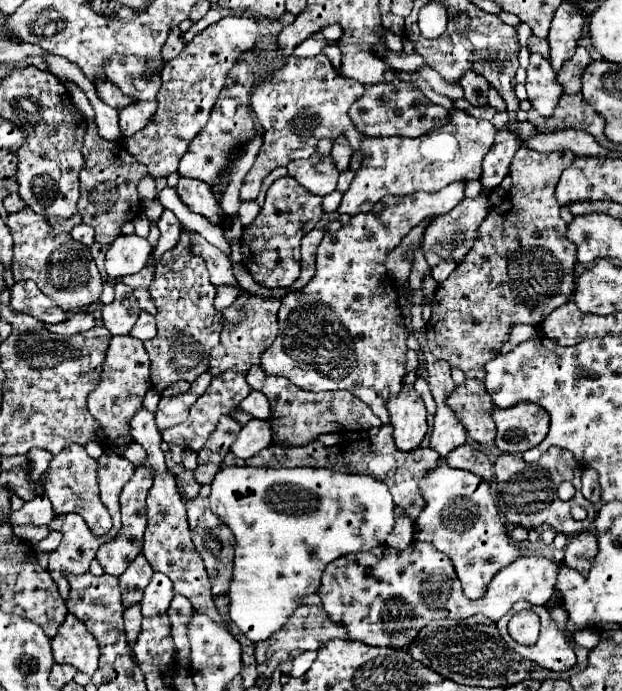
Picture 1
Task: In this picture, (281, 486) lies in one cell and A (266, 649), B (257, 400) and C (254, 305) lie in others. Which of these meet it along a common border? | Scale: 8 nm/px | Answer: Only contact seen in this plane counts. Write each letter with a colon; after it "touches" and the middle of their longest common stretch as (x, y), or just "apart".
A: touches (288, 619)
B: apart
C: apart

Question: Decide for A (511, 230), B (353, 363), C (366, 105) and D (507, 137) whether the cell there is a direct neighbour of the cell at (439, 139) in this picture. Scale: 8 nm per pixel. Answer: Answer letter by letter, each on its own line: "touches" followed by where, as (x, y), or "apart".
A: apart
B: touches (408, 194)
C: touches (409, 137)
D: touches (486, 154)

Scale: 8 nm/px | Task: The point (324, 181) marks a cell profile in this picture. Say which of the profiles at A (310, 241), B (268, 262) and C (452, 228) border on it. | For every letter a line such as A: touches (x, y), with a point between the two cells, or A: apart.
A: apart
B: touches (303, 185)
C: apart

